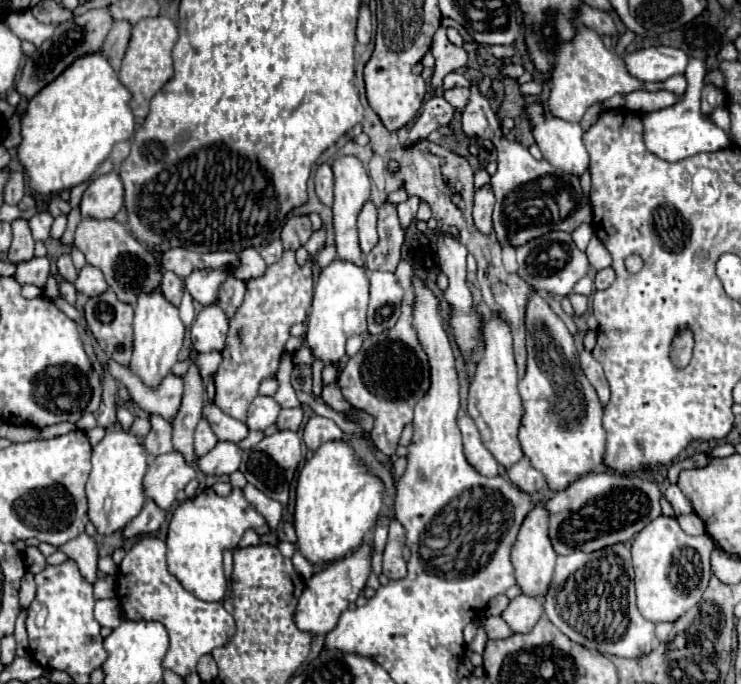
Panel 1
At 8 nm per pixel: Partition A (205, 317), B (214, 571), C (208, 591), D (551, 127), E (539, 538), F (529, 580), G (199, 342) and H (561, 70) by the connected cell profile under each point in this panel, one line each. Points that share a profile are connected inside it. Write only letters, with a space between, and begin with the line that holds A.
A G
B C
D
E F
H

